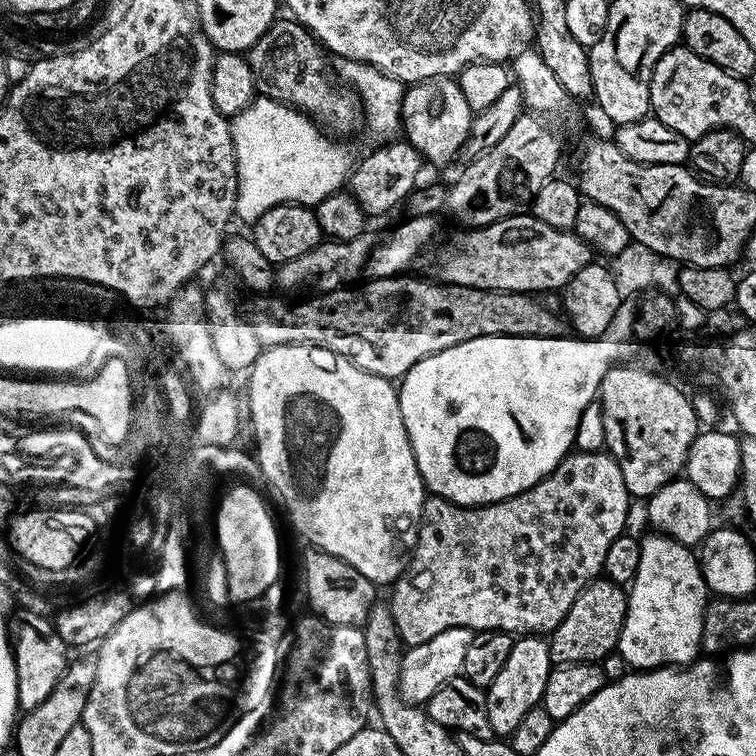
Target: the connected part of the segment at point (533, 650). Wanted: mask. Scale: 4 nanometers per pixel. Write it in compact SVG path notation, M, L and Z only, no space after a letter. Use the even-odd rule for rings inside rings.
M526 634L515 639L511 652L502 671L486 690L487 710L493 735L500 738L509 737L517 729L527 711L536 708L542 701L546 682L553 668L549 658L547 639L536 634Z

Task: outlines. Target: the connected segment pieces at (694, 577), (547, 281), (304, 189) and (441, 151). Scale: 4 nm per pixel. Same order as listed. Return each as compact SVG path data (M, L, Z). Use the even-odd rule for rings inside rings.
M651 534L640 540L638 574L634 574L627 589L628 609L624 615L624 625L620 635L618 651L632 670L651 670L669 666L687 666L701 655L702 618L706 603L704 579L700 573L697 553L689 545L680 544L668 536Z
M530 214L523 216L507 216L498 222L488 224L485 228L473 228L468 237L461 242L460 248L448 252L440 264L439 279L446 284L466 286L491 292L523 292L525 294L540 294L536 292L552 292L563 290L574 274L582 270L593 259L594 253L575 231L554 230L554 226L546 226L546 222L538 222Z
M260 96L253 100L250 106L246 106L246 110L239 112L237 116L231 117L232 125L232 141L234 142L234 154L236 155L236 216L239 219L254 222L258 218L262 218L262 214L266 214L266 210L270 210L279 204L307 204L314 206L318 202L322 202L322 198L326 198L332 192L339 192L345 187L348 179L348 173L354 167L354 156L351 156L346 149L343 148L343 143L337 142L333 137L325 134L320 125L316 121L311 120L305 113L300 112L297 108L292 108L288 104L283 104L277 100L272 100L268 96Z
M447 76L421 80L420 83L411 85L405 91L400 114L406 132L408 128L407 143L417 148L421 157L432 164L448 164L456 155L461 155L474 115L459 83Z

